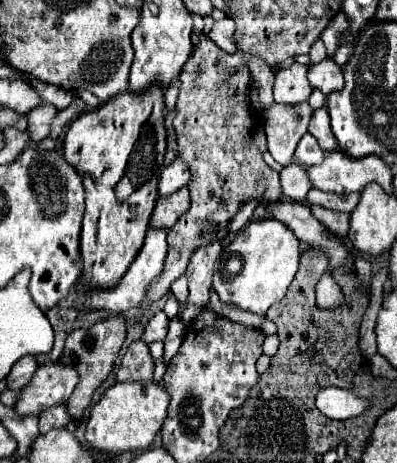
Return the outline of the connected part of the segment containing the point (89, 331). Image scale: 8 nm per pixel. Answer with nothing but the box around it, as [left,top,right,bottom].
[61,316,125,420]

